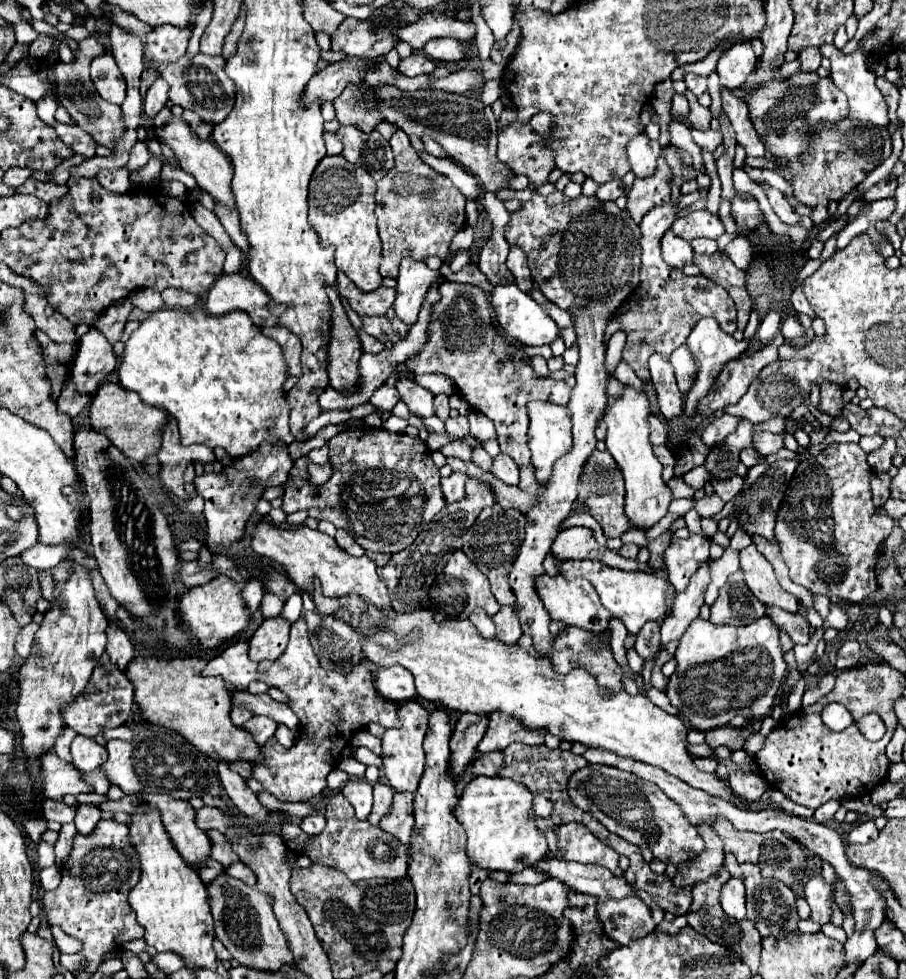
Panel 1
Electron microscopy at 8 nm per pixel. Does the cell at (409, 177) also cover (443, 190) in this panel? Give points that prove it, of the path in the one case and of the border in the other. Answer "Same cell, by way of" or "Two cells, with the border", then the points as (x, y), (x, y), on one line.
Same cell, by way of (427, 185)

